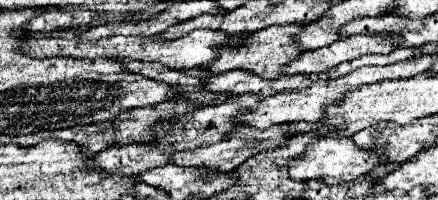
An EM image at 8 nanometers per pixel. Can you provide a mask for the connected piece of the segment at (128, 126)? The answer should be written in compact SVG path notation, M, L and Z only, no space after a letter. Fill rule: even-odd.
M166 101L162 105L152 105L152 107L138 107L126 113L120 113L114 121L115 139L114 145L130 145L133 143L150 143L154 139L152 135L152 125L166 115L184 115L188 111L194 111L196 107L186 101Z

